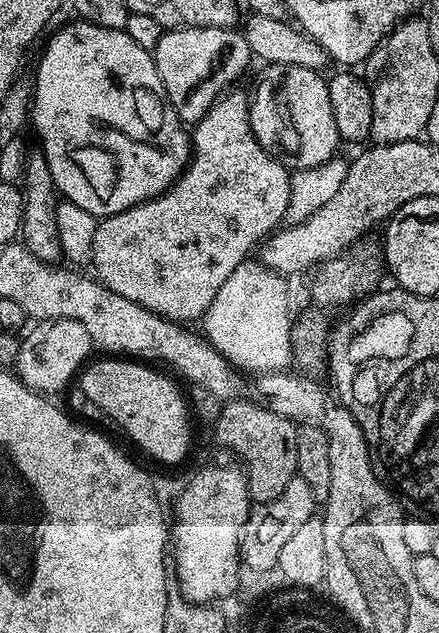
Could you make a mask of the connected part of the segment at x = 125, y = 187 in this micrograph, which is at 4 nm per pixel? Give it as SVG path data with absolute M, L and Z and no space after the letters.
M73 19L70 25L63 26L58 33L51 33L48 34L49 42L46 43L45 50L42 51L41 58L37 61L37 78L32 78L31 81L33 90L31 125L37 128L37 137L41 140L39 149L45 154L58 194L64 200L75 203L75 207L83 207L83 211L87 211L93 217L104 219L127 211L144 201L150 201L166 189L170 189L189 164L191 137L181 118L174 111L173 104L167 99L167 91L163 91L163 83L159 79L159 71L153 62L152 52L139 47L139 43L133 42L131 35L127 35L124 29L99 27L95 23L80 19Z

